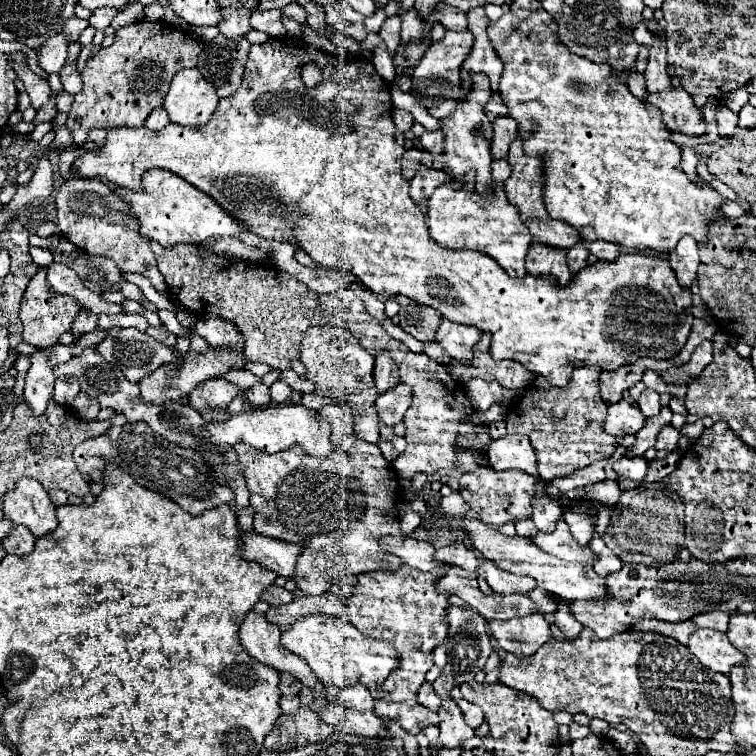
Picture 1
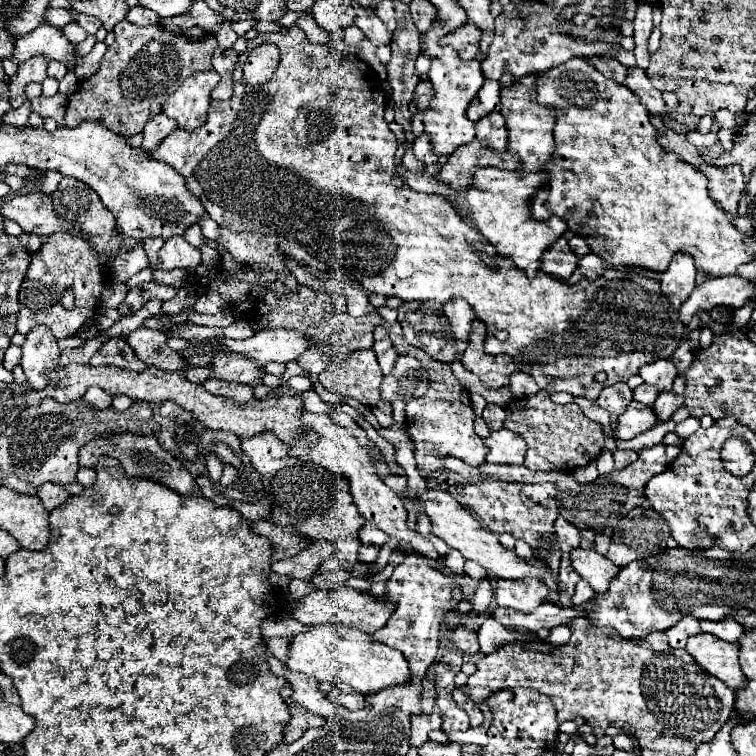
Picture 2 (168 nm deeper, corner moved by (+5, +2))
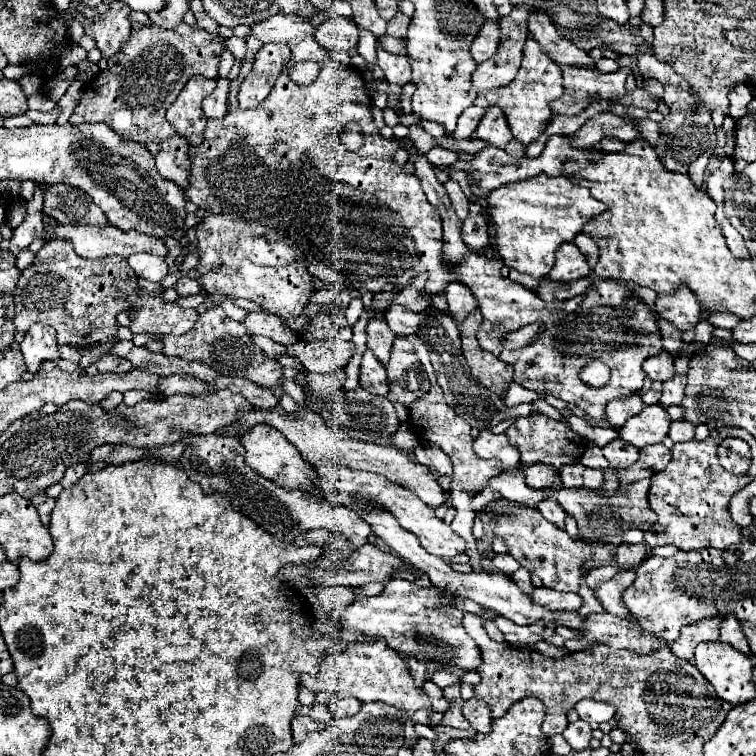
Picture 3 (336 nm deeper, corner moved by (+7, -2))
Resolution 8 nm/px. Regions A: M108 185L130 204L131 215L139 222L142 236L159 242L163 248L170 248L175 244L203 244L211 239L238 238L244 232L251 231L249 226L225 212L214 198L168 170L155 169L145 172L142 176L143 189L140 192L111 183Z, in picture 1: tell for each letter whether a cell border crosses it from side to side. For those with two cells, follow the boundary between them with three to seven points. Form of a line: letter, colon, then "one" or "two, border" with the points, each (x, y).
A: one

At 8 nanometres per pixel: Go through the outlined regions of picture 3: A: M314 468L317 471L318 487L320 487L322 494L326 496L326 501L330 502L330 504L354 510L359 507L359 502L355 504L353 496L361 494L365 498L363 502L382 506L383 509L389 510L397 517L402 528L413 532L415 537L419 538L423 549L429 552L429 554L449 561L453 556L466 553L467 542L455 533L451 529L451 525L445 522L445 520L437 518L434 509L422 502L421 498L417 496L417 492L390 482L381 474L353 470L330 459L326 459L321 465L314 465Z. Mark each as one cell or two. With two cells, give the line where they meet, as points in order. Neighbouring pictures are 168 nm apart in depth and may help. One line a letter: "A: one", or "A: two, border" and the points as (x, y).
A: one

